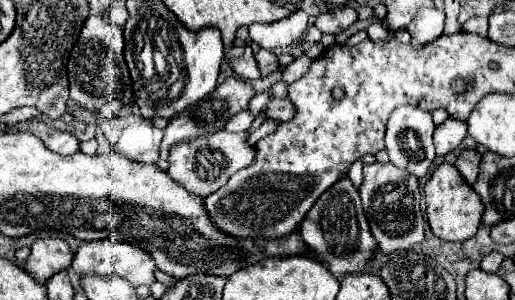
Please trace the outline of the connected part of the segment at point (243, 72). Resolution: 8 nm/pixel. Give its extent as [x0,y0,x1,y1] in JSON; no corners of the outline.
[226,40,260,80]

